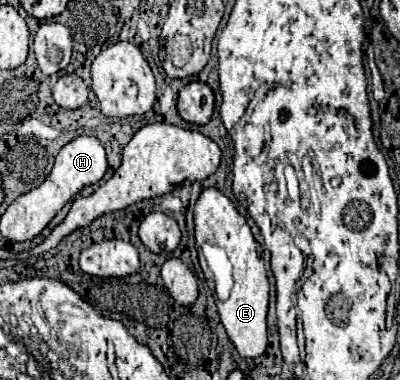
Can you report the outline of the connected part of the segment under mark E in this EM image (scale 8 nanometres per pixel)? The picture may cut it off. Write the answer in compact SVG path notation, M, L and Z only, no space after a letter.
M204 188L196 206L194 206L194 222L196 222L196 248L204 242L220 246L226 250L232 266L234 266L234 288L226 302L216 302L220 322L226 328L228 338L236 346L242 358L258 358L266 352L268 346L268 330L266 330L266 314L268 314L270 284L268 270L262 260L262 246L254 240L246 218L236 210L236 206L216 188Z

